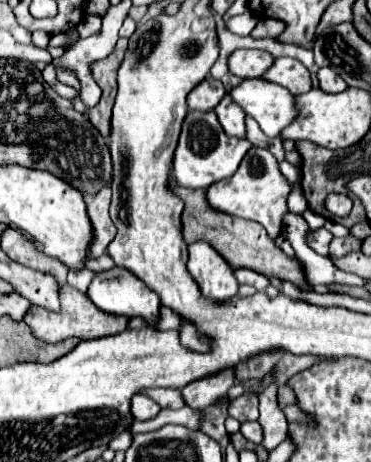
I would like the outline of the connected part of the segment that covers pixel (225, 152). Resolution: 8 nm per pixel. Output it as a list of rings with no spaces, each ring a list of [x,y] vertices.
[[[187,112],[181,126],[179,144],[173,154],[173,176],[179,186],[185,188],[209,188],[213,182],[229,178],[239,168],[243,156],[251,148],[247,138],[231,138],[219,126],[215,112]]]

